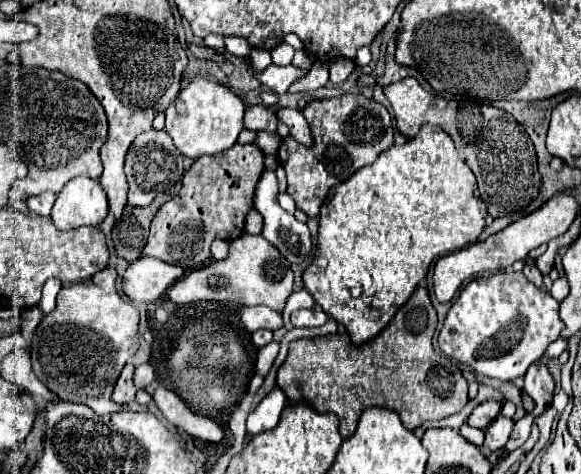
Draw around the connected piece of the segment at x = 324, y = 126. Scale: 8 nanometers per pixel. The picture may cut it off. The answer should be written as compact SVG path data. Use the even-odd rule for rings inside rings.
M346 93L332 99L314 99L304 107L314 143L310 147L292 137L284 137L278 159L288 177L288 195L308 217L318 217L320 205L330 187L346 181L354 171L376 161L376 157L394 145L390 113L384 105L360 93Z

